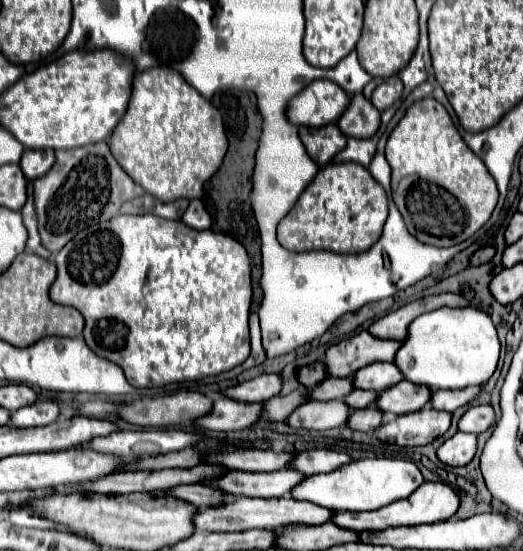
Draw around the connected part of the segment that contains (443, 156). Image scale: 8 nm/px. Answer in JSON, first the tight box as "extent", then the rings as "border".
{"extent":[387,96,499,246],"border":[[[427,96],[415,102],[387,140],[387,162],[393,170],[393,202],[409,232],[433,246],[455,246],[471,238],[489,218],[499,192],[485,164],[459,136],[449,112]]]}

